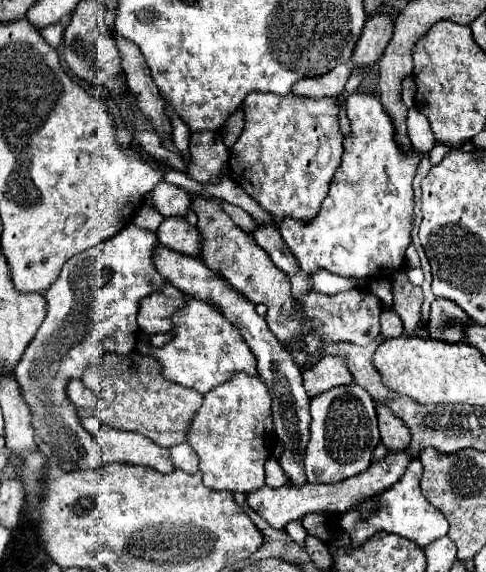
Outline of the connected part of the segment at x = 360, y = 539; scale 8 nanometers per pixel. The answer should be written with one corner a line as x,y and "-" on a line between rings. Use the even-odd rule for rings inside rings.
413,459
411,465
407,467
407,471
403,473
403,477
391,485
389,489
385,489
381,495
377,497
369,497
365,501
361,501
357,507
347,509
345,513
337,515
333,521
339,527
339,531
347,533
351,539
351,545
357,549
361,547
369,537
373,537
379,531
389,531
395,535
401,535
409,541
415,541
419,547
429,545
431,541
439,539
441,535
447,535
449,523
443,517
443,513
439,509
435,509
421,493
421,481
423,477
423,463
419,459

